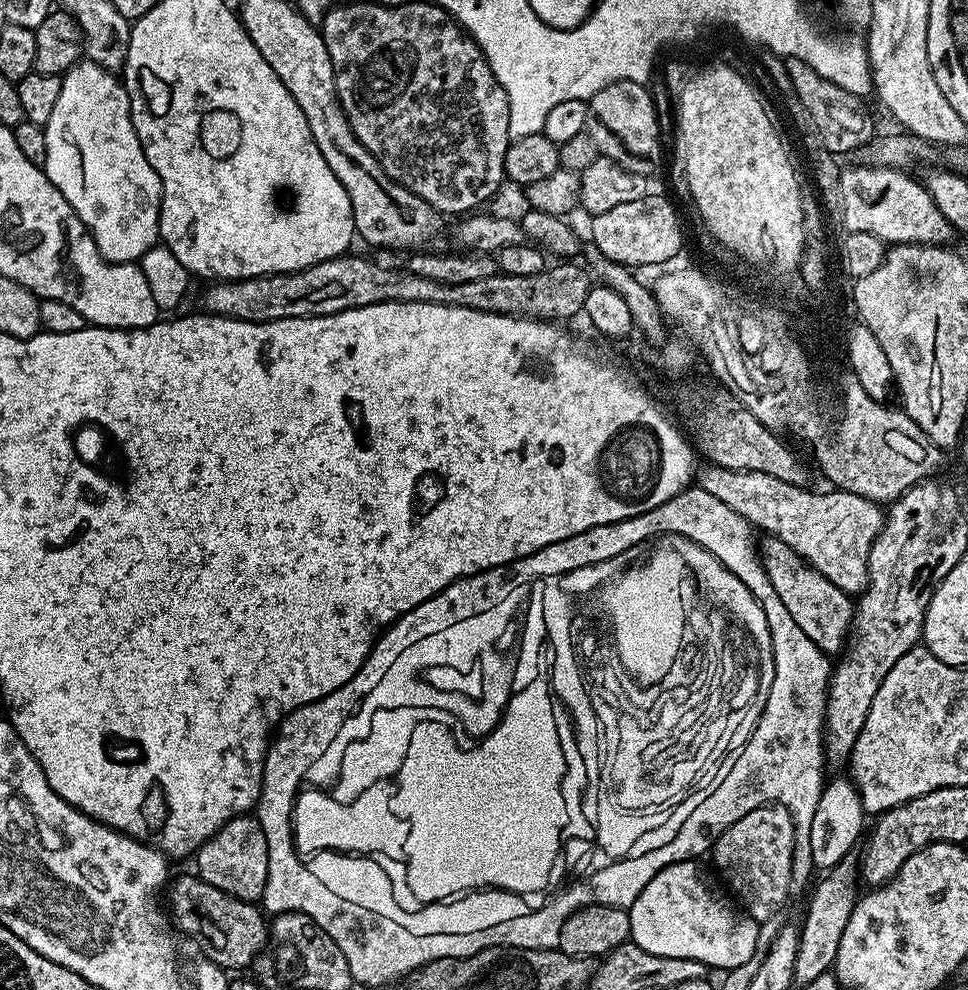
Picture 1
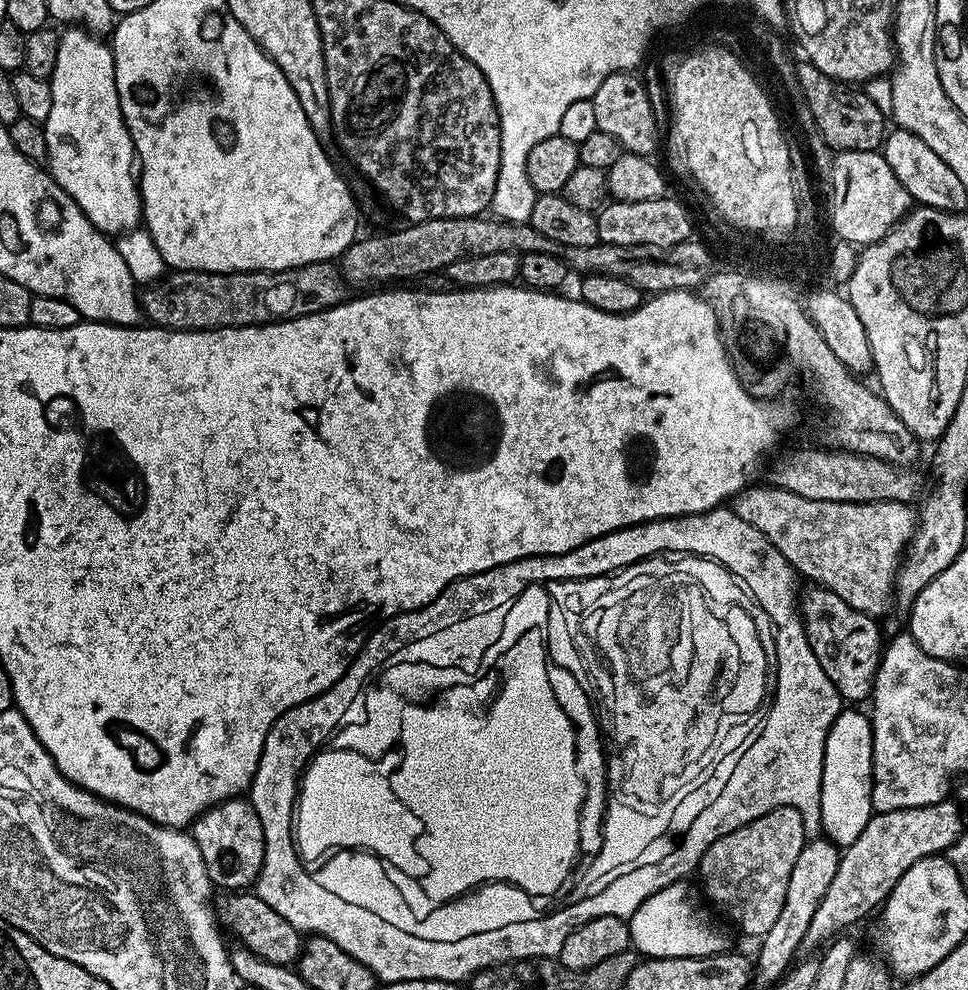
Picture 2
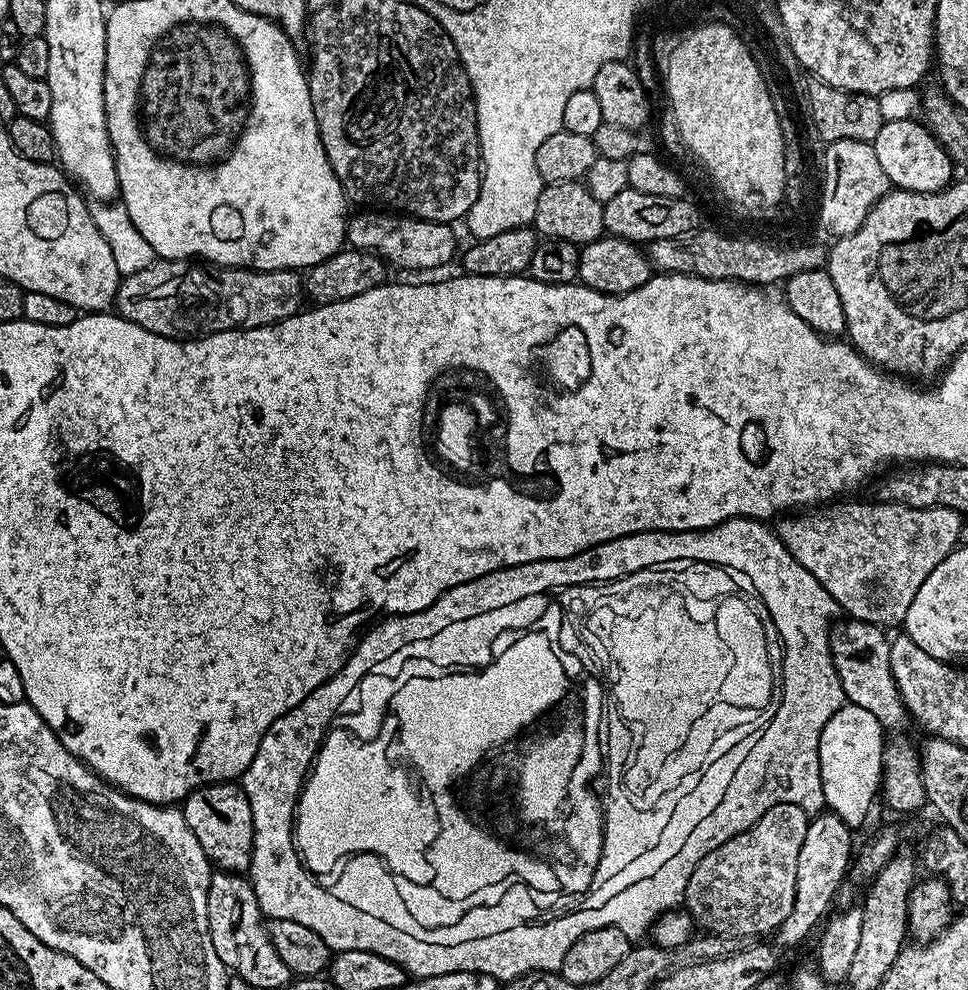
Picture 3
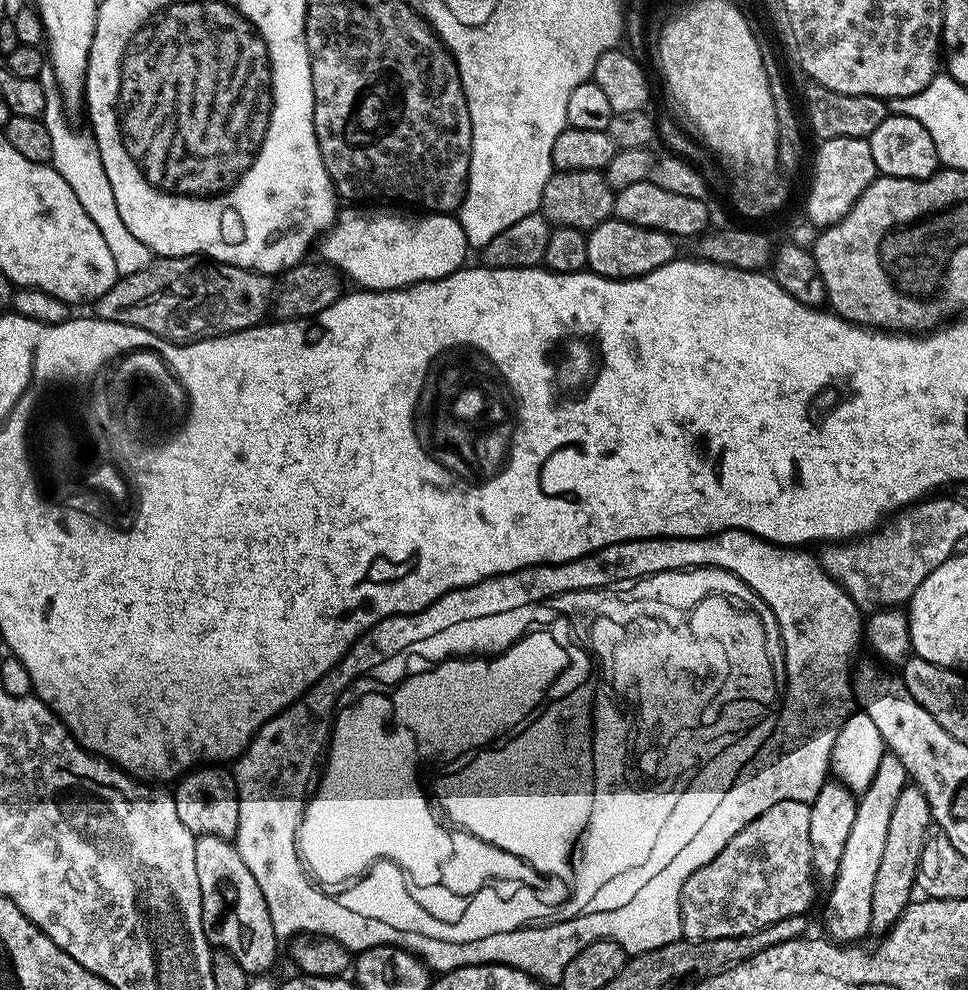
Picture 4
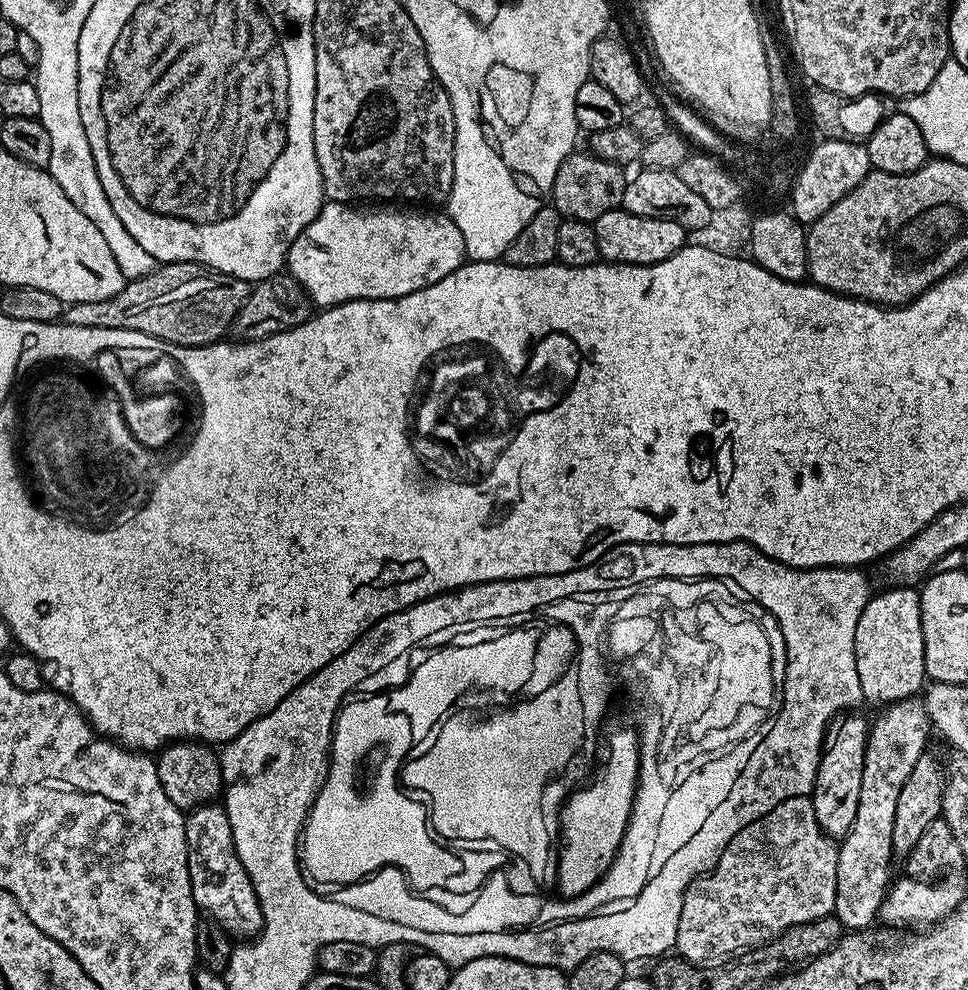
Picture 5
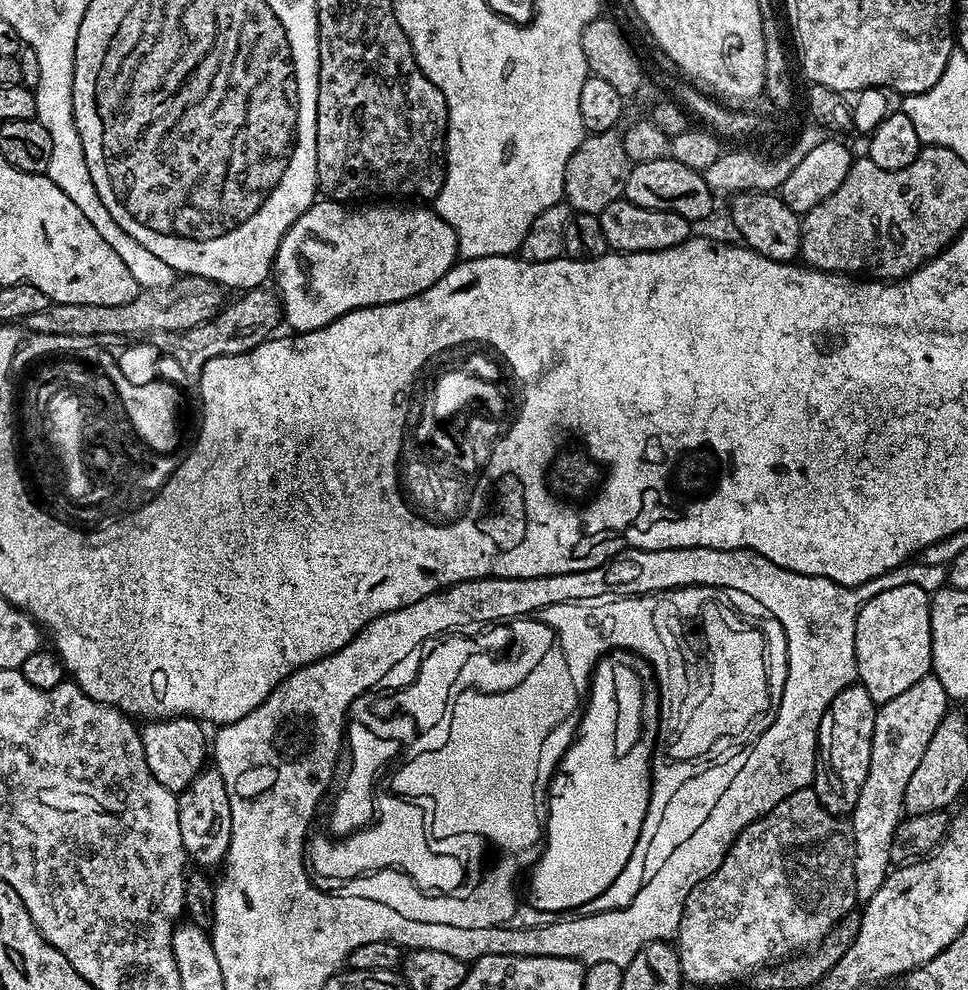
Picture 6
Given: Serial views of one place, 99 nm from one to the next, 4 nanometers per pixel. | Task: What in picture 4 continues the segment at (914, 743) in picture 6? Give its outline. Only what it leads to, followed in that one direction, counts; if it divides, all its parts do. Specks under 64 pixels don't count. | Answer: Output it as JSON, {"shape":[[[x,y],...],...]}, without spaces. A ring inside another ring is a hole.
{"shape":[[[891,754],[881,755],[878,762],[878,770],[870,786],[859,793],[856,802],[856,813],[854,814],[854,826],[850,826],[850,838],[846,838],[846,847],[842,849],[842,862],[838,862],[838,874],[830,881],[832,888],[828,892],[828,901],[824,904],[824,928],[827,939],[845,946],[855,945],[864,935],[872,932],[870,926],[870,905],[874,895],[874,881],[878,874],[878,865],[882,859],[882,849],[886,847],[886,833],[890,827],[890,818],[894,811],[894,805],[898,794],[902,794],[904,788],[909,787],[910,777],[906,766],[898,762],[898,758]]]}

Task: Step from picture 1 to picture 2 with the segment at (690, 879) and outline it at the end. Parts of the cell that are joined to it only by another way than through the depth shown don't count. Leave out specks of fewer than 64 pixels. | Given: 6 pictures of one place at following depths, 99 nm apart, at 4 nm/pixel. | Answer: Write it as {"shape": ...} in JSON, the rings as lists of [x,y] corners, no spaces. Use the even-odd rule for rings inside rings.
{"shape":[[[677,882],[658,890],[638,910],[634,910],[632,916],[627,917],[628,929],[632,935],[631,947],[635,949],[641,957],[651,958],[686,958],[687,956],[713,956],[725,951],[724,936],[712,925],[712,920],[708,917],[708,912],[702,905],[696,904],[696,896],[687,888],[687,883]]]}

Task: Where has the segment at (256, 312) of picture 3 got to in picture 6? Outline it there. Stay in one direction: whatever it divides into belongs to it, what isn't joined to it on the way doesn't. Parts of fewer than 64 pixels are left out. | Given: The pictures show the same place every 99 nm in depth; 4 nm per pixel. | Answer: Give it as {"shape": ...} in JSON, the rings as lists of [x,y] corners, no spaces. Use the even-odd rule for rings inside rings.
{"shape":[[[181,275],[167,288],[141,290],[130,302],[122,306],[90,306],[86,302],[69,304],[48,303],[46,310],[22,321],[23,327],[38,334],[59,336],[101,336],[119,338],[133,334],[154,332],[185,332],[220,313],[226,303],[225,289],[213,280],[201,276]]]}

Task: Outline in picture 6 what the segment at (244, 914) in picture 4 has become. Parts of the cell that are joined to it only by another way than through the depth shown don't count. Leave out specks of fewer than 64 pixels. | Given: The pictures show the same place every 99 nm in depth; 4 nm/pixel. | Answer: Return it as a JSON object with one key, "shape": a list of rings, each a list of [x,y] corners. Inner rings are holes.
{"shape":[[[214,766],[205,767],[203,772],[179,793],[178,831],[182,833],[184,855],[192,860],[197,869],[219,869],[230,850],[230,834],[232,819],[230,818],[230,794],[226,794],[226,782],[222,782],[222,774]]]}

